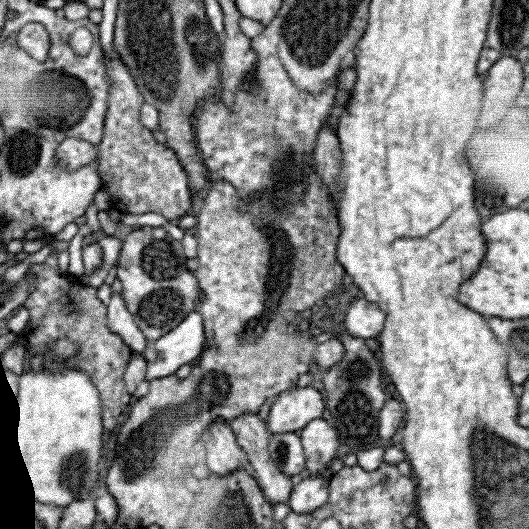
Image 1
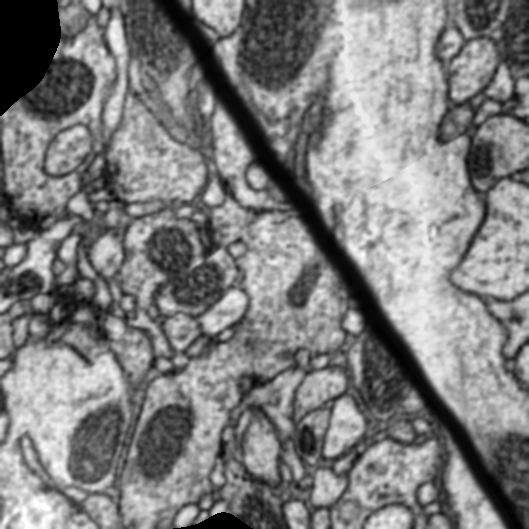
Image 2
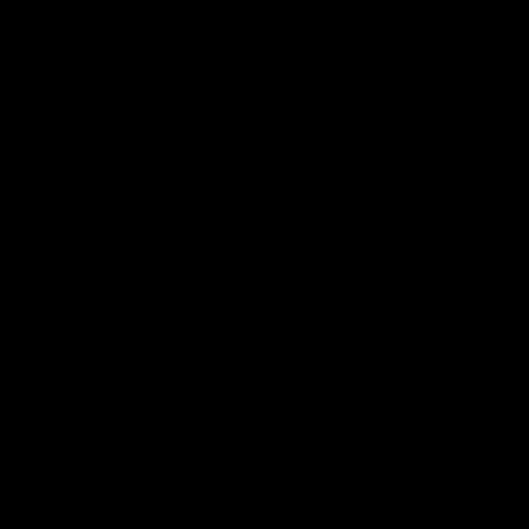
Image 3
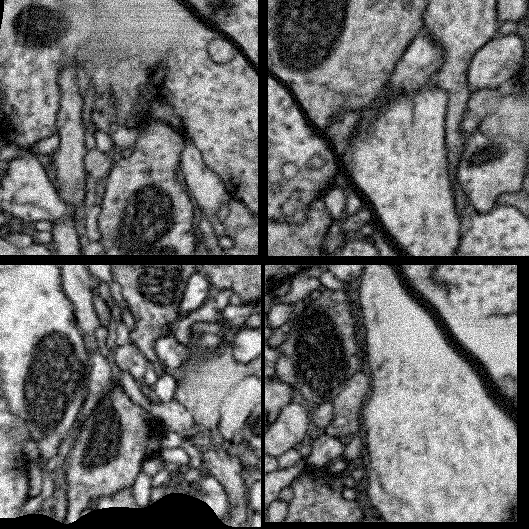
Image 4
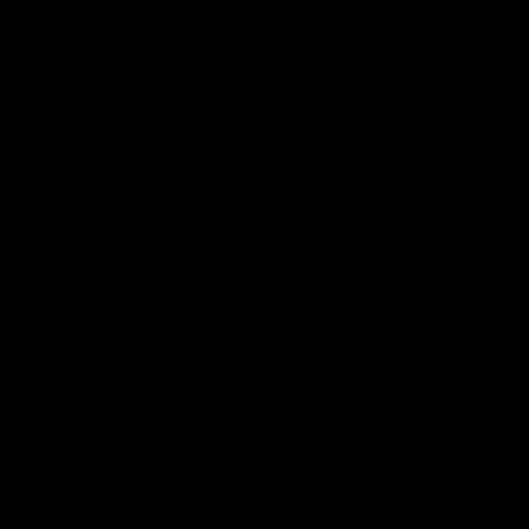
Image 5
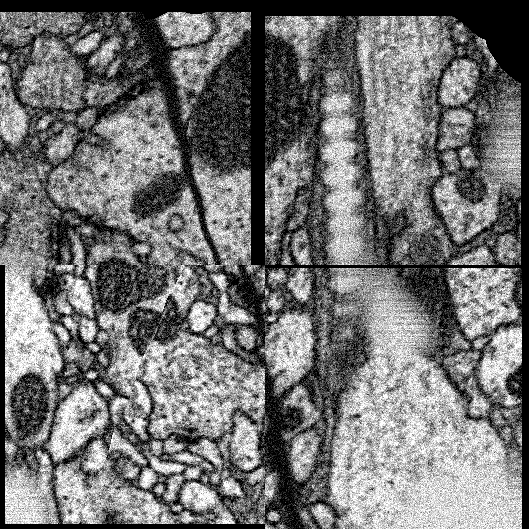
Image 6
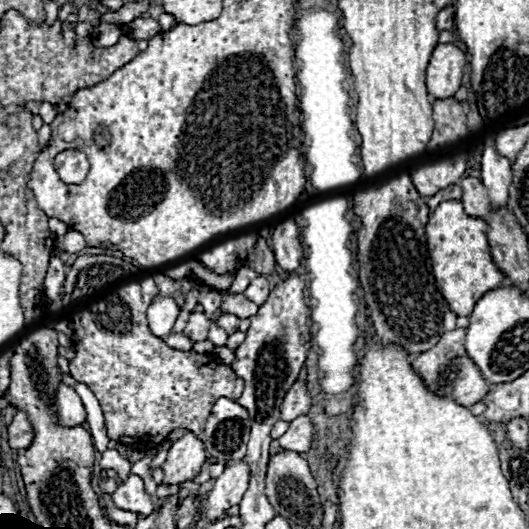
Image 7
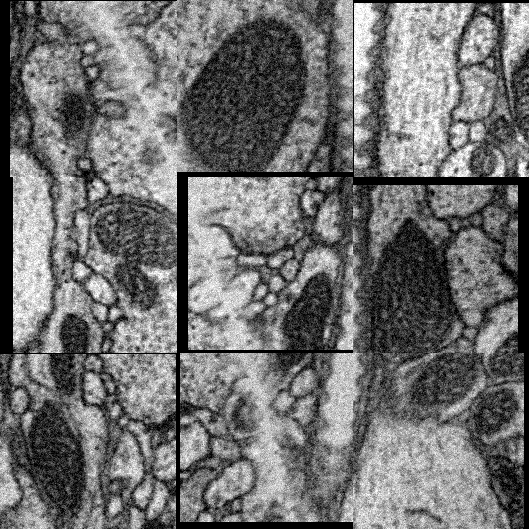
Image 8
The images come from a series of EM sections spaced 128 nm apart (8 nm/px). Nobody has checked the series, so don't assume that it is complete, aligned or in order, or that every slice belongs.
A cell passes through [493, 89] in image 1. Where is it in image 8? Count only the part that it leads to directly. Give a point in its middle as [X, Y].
[481, 37]

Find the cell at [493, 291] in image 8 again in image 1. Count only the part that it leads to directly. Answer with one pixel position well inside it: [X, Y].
[515, 281]

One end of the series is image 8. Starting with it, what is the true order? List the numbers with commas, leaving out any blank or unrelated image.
8, 7, 6, 4, 2, 1

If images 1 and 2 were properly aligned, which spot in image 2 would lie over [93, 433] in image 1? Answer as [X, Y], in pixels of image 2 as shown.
[116, 415]

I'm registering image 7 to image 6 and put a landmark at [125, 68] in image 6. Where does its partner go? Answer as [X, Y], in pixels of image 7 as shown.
[92, 64]

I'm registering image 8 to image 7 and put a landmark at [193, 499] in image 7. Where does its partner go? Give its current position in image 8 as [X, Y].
[201, 482]

